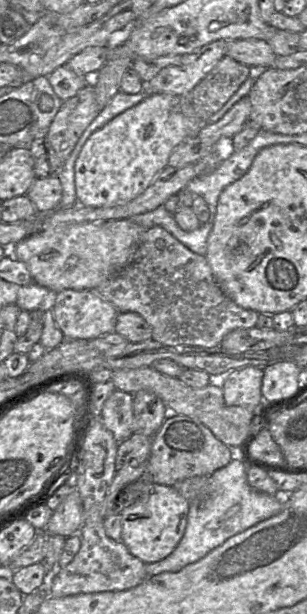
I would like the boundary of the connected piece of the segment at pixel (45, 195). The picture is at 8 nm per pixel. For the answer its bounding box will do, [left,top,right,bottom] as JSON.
[26,175,62,214]

